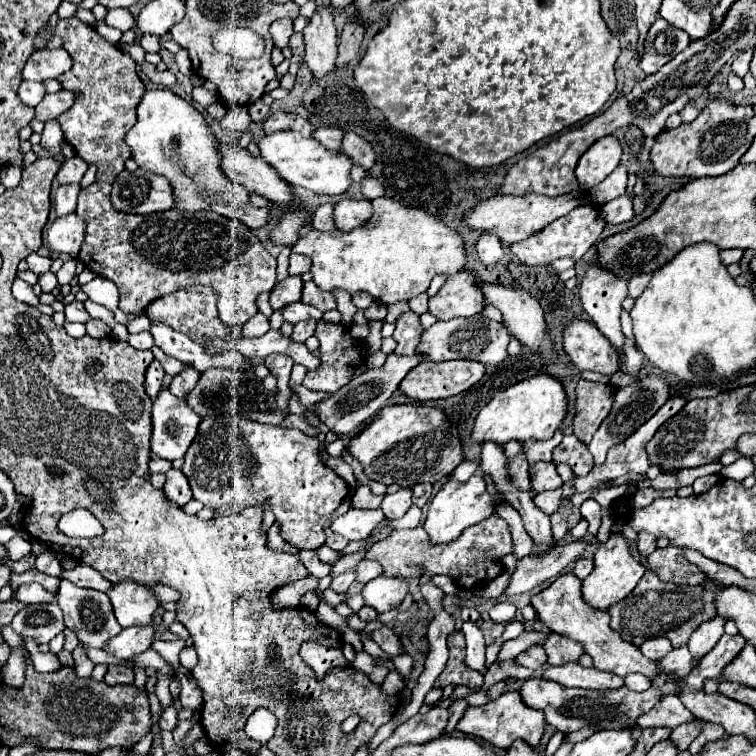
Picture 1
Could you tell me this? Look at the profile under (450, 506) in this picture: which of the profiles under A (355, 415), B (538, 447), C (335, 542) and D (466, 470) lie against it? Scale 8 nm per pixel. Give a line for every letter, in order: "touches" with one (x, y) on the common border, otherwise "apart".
A: apart
B: apart
C: apart
D: touches (465, 480)

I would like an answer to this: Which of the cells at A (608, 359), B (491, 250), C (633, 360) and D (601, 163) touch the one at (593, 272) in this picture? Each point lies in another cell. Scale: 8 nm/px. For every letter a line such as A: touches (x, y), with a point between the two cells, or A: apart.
A: touches (605, 337)
B: apart
C: touches (622, 346)
D: apart

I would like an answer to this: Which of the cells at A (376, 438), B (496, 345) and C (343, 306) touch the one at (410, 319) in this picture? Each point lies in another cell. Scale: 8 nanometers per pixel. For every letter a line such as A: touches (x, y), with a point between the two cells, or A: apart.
A: apart
B: touches (419, 342)
C: apart

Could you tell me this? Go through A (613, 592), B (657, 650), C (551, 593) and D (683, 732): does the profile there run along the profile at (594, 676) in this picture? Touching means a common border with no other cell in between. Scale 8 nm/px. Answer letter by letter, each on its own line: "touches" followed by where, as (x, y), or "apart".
A: apart
B: apart
C: touches (608, 671)
D: apart

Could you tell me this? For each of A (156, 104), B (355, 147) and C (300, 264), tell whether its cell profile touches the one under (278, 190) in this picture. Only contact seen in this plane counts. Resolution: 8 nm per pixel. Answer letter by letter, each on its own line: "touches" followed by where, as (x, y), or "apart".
A: touches (227, 175)
B: apart
C: apart

